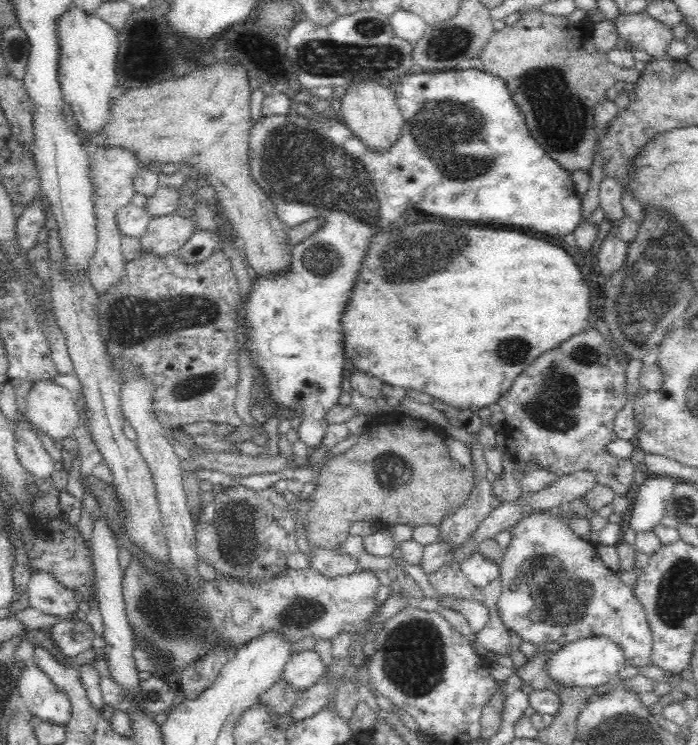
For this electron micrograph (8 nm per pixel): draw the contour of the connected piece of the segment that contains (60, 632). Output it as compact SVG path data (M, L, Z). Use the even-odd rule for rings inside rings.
M62 620L53 625L51 630L60 654L71 660L93 646L95 632L89 621Z

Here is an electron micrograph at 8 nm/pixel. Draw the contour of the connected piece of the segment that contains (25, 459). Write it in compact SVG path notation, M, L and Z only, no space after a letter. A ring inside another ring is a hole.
M19 415L20 422L15 426L15 452L20 465L36 478L50 478L55 471L55 461L49 456L30 424Z

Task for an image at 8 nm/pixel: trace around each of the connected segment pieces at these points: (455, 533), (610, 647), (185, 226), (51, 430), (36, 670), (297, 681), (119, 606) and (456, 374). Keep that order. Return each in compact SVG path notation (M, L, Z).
M480 433L473 435L477 437L477 442L468 447L472 456L470 470L475 476L473 490L470 490L468 499L461 508L458 508L457 512L450 517L444 518L439 525L441 540L449 543L450 551L460 548L462 543L466 543L479 528L480 522L485 520L493 509L490 503L492 502L492 485L486 477L488 472L485 462L486 449L479 441Z
M602 636L580 638L568 642L547 656L547 670L550 678L559 686L605 686L614 680L619 680L620 672L627 666L624 650L613 640Z
M175 212L166 216L154 216L146 232L139 238L142 253L153 252L157 256L177 253L200 230L195 222L196 217L195 213L192 216L182 216Z
M51 380L36 381L25 398L30 421L55 443L67 439L78 429L79 413L75 396Z
M33 660L25 664L23 669L20 668L21 706L31 710L38 718L65 725L73 711L69 696Z
M301 650L291 654L281 679L284 679L290 688L306 690L321 680L325 672L321 656L314 650Z
M100 518L94 524L92 532L92 552L94 553L94 578L96 578L96 590L99 595L99 608L101 610L105 644L108 652L108 662L110 664L110 673L112 678L120 686L123 686L127 692L134 692L138 688L138 672L135 668L134 658L132 657L132 646L136 639L134 631L130 626L127 612L125 611L125 602L123 599L123 572L118 563L118 546L116 538L106 522L106 518Z
M430 221L420 222L420 224L402 222L402 228L378 231L369 240L361 271L353 284L349 301L346 302L345 311L341 316L345 358L348 358L362 373L371 374L382 383L426 393L450 404L452 408L456 406L466 410L478 410L478 408L490 406L513 386L518 376L518 368L529 366L546 350L556 348L570 337L593 325L596 314L590 302L590 286L584 279L582 271L564 247L560 248L560 245L546 242L544 238L534 238L517 230L480 228L480 226L466 226L466 224L448 226L444 222Z

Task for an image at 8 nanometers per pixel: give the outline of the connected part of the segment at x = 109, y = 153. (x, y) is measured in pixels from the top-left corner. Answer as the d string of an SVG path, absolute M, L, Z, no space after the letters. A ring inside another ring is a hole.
M100 146L93 148L88 162L88 175L92 187L92 202L97 225L97 243L89 262L89 280L98 296L110 290L110 286L120 286L121 278L125 277L125 264L120 239L123 234L116 222L116 213L130 203L136 193L133 178L142 168L141 160L134 152L121 146Z

